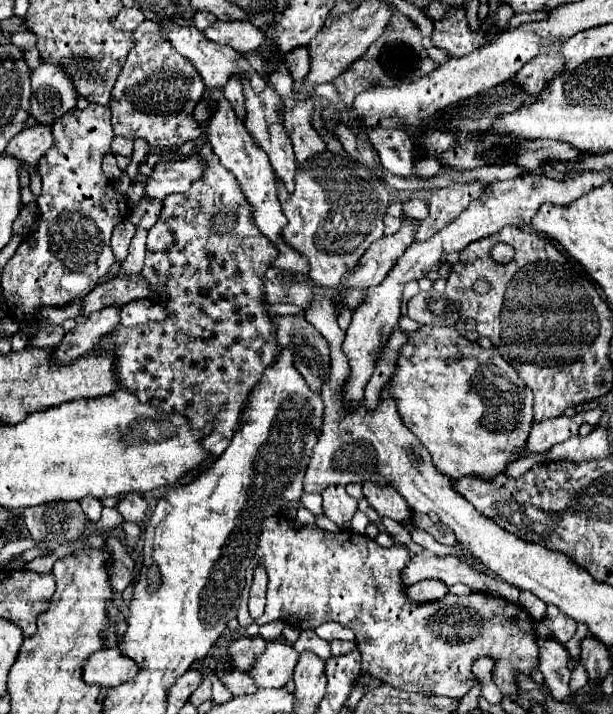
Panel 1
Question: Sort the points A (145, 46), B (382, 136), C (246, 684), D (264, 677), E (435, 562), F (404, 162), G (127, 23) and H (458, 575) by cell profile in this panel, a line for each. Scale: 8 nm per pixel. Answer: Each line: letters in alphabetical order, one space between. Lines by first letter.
A
B F
C
D
E H
G

